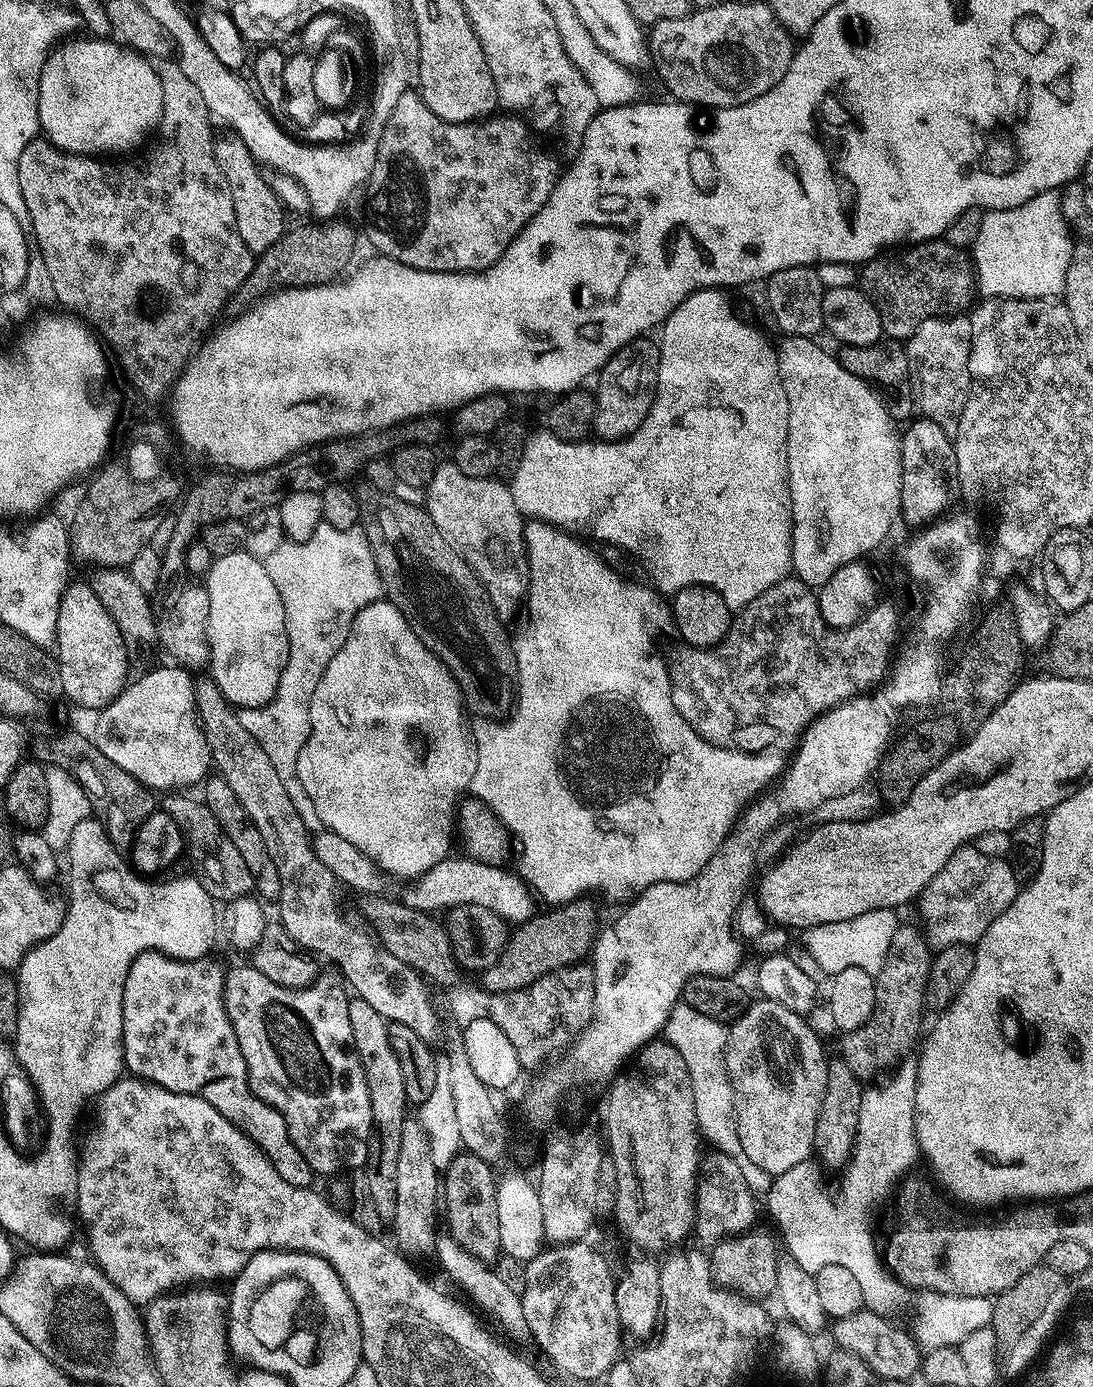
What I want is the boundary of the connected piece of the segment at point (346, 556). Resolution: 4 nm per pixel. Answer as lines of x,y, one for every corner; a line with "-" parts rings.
321,523
313,531
313,536
301,544
283,542
266,557
266,565
278,594
281,595
282,606
285,608
285,630
288,634
288,657
281,678
277,684
277,690
268,704
260,708
239,709
240,721
250,734
270,754
270,762
274,762
274,770
282,778
286,786
286,794
290,794
290,802
294,802
294,810
302,818
302,822
309,830
321,827
318,814
314,810
314,802
310,794
302,786
302,782
296,776
296,763
298,754
310,734
310,698
314,698
314,686
318,686
318,678
326,674
330,666
330,658
342,650
342,642
346,642
348,632
352,629
354,618
367,604
373,604
381,599
382,585
380,575
376,569
376,563
372,557
372,551
368,540
364,537
359,527
332,528
330,525

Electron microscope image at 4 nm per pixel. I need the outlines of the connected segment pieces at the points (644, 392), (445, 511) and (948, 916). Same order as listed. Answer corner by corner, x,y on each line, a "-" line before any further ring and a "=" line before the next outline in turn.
641,338
632,340
622,350
618,350
606,362
606,366
601,368
598,373
598,379
595,381
594,395
596,398
596,417
592,423
595,435
601,441
623,440
625,436
631,434
634,430
638,430
638,426
642,426
642,422
646,418
646,414
650,414
650,406
656,397
656,387
658,386
658,366
660,365
660,349
655,339
=
454,462
441,463
436,469
436,477
431,480
426,489
426,507
434,526
455,548
456,553
470,565
472,573
480,580
480,585
488,595
497,616
507,618
516,611
521,611
528,595
528,554
524,551
525,517
520,515
518,506
514,506
512,489
497,478
479,480
470,478
458,470
=
965,846
957,850
926,885
918,897
919,923
933,949
949,948
951,944
975,945
982,934
986,934
990,922
1014,902
1018,872
1007,859
1004,860
979,852
976,846

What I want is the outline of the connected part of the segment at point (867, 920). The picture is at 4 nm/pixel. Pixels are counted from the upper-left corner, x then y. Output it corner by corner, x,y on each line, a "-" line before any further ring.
891,908
870,910
866,914
858,914
858,918
850,918
846,922
834,922
807,929
803,933
804,948
808,956
825,974
838,970
866,970
876,973
882,970
882,962
886,962
886,950
890,950
890,938
894,938
898,927
897,913

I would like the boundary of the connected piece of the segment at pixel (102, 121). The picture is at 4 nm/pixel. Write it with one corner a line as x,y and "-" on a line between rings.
108,38
87,39
88,40
69,39
67,42
64,42
69,42
69,44
61,43
59,46
53,47
51,51
49,51
48,60
42,66
40,85
38,86
40,132
44,133
46,138
51,141
56,148
61,148
64,152
73,152
77,156
94,156
100,158
105,154
112,154
108,152
128,152
131,148
138,147
151,132
153,135
153,133
159,129
162,110
164,109
164,83
160,80
159,71
154,67
153,61
149,59
149,57
139,52
134,52
131,48
119,42
113,42

